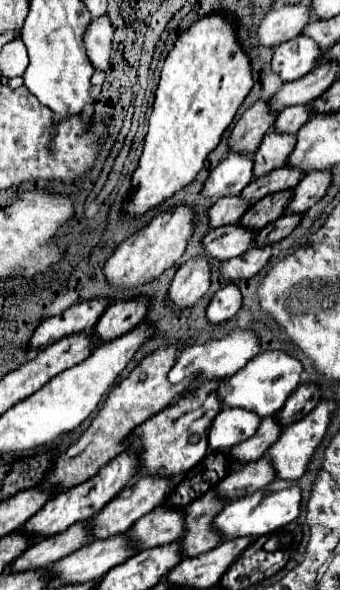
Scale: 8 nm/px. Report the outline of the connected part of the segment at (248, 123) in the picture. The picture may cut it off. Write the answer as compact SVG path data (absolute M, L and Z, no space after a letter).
M256 101L250 109L244 111L240 121L236 123L230 137L230 149L238 153L256 153L264 133L272 129L274 121L276 111L268 107L268 101Z

